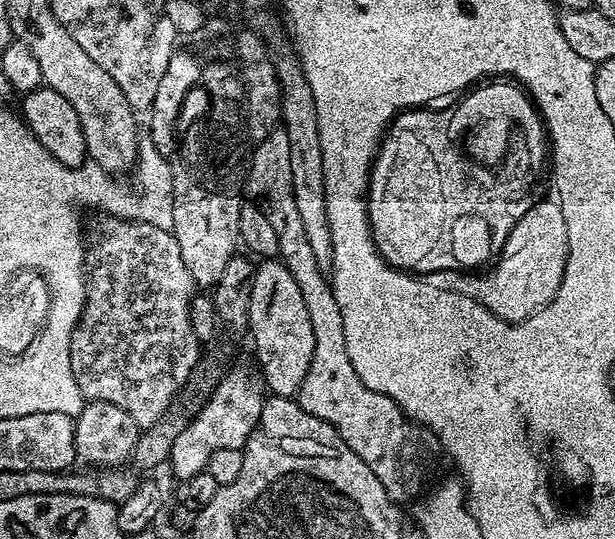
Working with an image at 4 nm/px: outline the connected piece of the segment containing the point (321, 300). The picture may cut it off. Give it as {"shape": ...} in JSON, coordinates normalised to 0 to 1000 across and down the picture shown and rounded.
{"shape":[[[460,239],[442,243],[439,254],[415,267],[403,306],[400,354],[411,362],[405,364],[439,408],[439,419],[452,440],[452,479],[472,506],[478,506],[478,521],[504,579],[504,603],[511,603],[511,662],[485,727],[488,755],[498,759],[498,766],[511,766],[511,774],[530,781],[550,801],[556,818],[563,818],[563,826],[569,826],[569,833],[602,863],[602,878],[621,892],[621,907],[628,907],[639,929],[652,937],[668,935],[691,909],[689,894],[707,870],[709,850],[717,850],[717,826],[698,792],[672,785],[646,748],[634,744],[634,737],[595,722],[582,692],[576,692],[576,677],[569,677],[569,660],[563,655],[556,573],[550,573],[540,527],[504,464],[504,445],[491,419],[485,380],[478,380],[472,262]]]}

